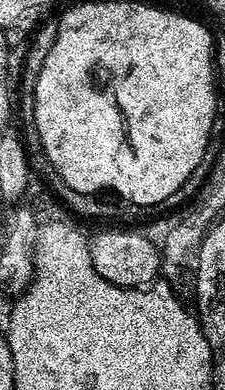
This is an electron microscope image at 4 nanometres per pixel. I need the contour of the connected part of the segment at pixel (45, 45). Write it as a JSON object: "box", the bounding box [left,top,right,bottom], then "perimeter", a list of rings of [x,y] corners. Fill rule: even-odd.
{"box":[16,18,119,220],"perimeter":[[[47,18],[42,21],[40,25],[33,31],[30,42],[27,46],[26,59],[20,67],[22,73],[22,81],[19,82],[18,88],[16,84],[16,116],[17,119],[22,119],[20,122],[20,132],[30,132],[30,150],[34,152],[34,159],[31,160],[31,165],[35,173],[42,175],[42,180],[48,187],[54,191],[54,196],[66,208],[71,208],[78,216],[91,216],[94,220],[114,220],[118,216],[119,205],[105,204],[105,199],[95,199],[94,196],[85,196],[76,190],[72,190],[72,186],[65,184],[54,172],[54,168],[46,161],[45,156],[42,155],[42,143],[38,137],[38,131],[34,125],[34,111],[36,110],[36,78],[40,78],[40,69],[43,68],[44,62],[48,58],[48,53],[52,51],[52,45],[56,43],[56,30],[58,29],[58,21],[54,18]]]}

